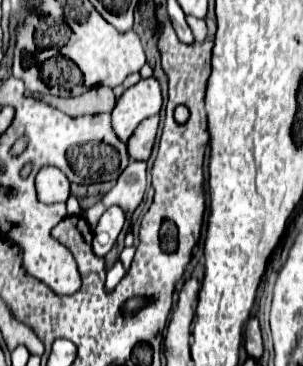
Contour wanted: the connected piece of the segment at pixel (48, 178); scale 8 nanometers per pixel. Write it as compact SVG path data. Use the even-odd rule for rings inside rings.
M42 167L36 175L36 195L42 203L60 203L70 195L70 183L60 169Z

